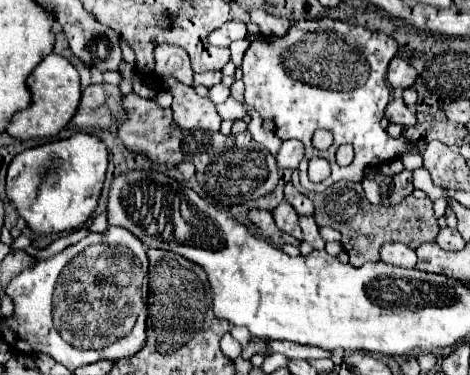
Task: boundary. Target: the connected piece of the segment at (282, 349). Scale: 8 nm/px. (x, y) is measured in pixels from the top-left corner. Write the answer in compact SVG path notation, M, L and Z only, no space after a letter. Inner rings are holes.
M266 340L270 350L272 352L280 352L284 356L288 356L290 359L324 359L330 358L332 353L325 351L321 348L314 346L304 346L302 344L286 344L286 342L272 342L272 340Z

